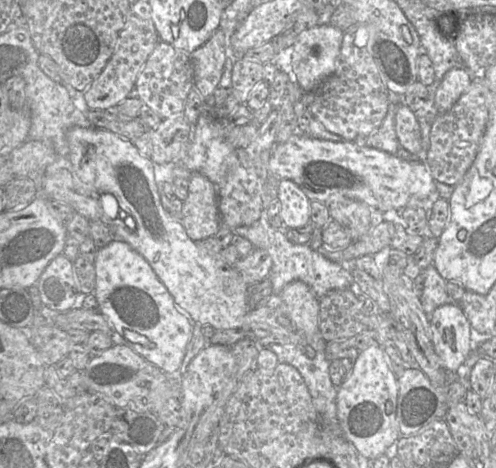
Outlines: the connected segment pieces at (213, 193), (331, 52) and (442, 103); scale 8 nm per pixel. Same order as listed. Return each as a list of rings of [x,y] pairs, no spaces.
[[[192,172],[188,196],[183,201],[182,225],[193,241],[214,237],[220,228],[217,186],[199,172]]]
[[[331,24],[315,25],[301,32],[291,49],[290,75],[294,75],[303,91],[312,93],[331,76],[340,55],[344,31]]]
[[[455,67],[449,70],[436,91],[435,103],[438,112],[450,110],[469,88],[472,80],[473,75],[465,67]]]

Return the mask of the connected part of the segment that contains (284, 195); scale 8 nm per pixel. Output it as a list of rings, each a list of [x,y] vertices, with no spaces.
[[[288,179],[280,180],[277,197],[281,202],[284,228],[300,228],[311,222],[311,200],[301,188]]]

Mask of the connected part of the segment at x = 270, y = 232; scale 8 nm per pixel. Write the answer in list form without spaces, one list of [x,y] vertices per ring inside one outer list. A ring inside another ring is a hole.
[[[262,209],[260,218],[254,224],[231,230],[233,235],[237,234],[246,238],[254,248],[263,249],[271,256],[272,267],[268,278],[272,283],[273,295],[280,295],[286,285],[297,280],[307,284],[319,299],[333,290],[356,287],[349,267],[326,259],[318,251],[312,250],[307,245],[295,244],[288,240],[283,229],[275,229],[270,225],[267,209]]]

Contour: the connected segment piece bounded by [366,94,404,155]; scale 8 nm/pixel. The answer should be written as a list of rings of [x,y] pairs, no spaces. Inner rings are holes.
[[[390,94],[387,114],[377,130],[366,138],[366,145],[396,155],[400,142],[395,129],[395,114],[398,104],[403,103],[404,95]]]

